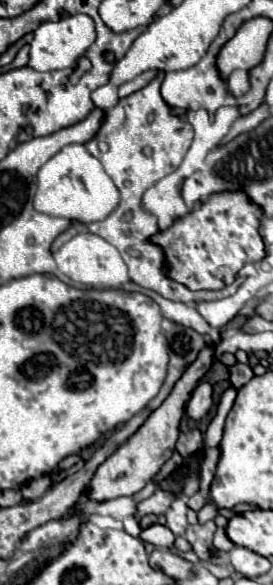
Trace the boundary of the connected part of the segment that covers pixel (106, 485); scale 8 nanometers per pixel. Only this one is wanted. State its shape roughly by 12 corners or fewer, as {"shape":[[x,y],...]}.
{"shape":[[206,347],[166,401],[94,473],[84,493],[138,493],[172,457],[186,401],[212,365]]}

